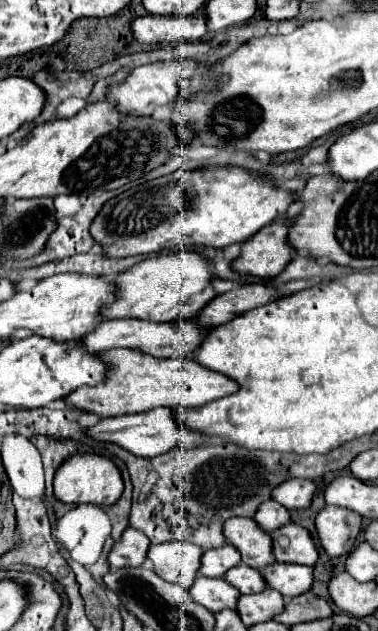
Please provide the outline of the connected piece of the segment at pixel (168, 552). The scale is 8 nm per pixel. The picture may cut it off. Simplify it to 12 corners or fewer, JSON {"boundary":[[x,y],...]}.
{"boundary":[[188,541],[148,547],[156,575],[190,589],[202,549]]}

